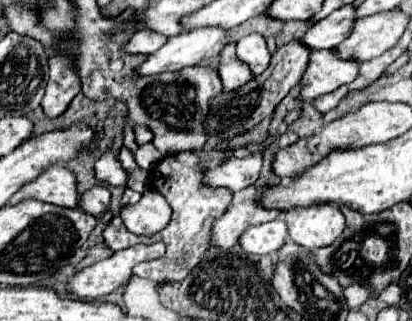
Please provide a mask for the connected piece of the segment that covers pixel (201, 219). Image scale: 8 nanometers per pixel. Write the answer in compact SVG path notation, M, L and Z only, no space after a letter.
M191 151L165 157L153 171L153 187L167 199L167 203L173 209L173 217L169 225L157 233L151 239L137 237L125 229L123 223L115 223L115 217L107 223L103 229L103 241L111 251L127 249L141 241L163 241L167 245L167 251L161 259L155 259L151 263L143 263L137 267L135 275L147 277L155 283L167 283L167 281L181 281L189 275L189 271L201 261L203 253L209 249L209 231L213 221L223 215L223 211L231 205L231 191L229 189L211 189L207 185L201 185L203 169L197 165L201 159L193 155Z

